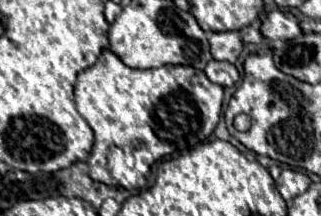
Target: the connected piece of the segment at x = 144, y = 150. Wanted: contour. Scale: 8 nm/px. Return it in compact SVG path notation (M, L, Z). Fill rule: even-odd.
M103 49L97 63L77 75L75 103L81 117L95 133L95 143L87 159L89 177L93 181L125 187L127 191L143 189L151 165L163 155L189 153L197 145L203 145L221 117L223 87L207 79L207 75L189 65L163 65L159 69L131 69L111 49Z

